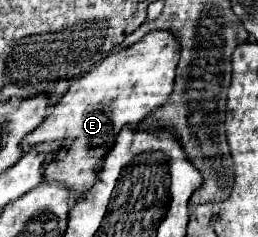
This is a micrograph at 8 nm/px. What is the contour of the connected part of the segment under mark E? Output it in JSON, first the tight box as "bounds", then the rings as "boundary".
{"bounds":[23,30,181,194],"boundary":[[[155,30],[145,34],[133,46],[109,54],[99,66],[79,78],[49,110],[49,116],[43,120],[43,124],[31,132],[31,136],[27,136],[27,144],[23,144],[23,148],[31,148],[43,142],[65,142],[65,148],[49,164],[45,180],[63,182],[77,194],[85,192],[85,188],[91,188],[99,172],[99,164],[111,150],[111,144],[115,144],[119,130],[125,124],[135,128],[145,114],[161,106],[171,96],[179,50],[181,44],[177,34],[169,30]]]}

